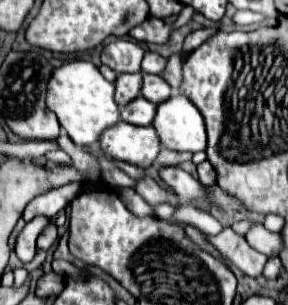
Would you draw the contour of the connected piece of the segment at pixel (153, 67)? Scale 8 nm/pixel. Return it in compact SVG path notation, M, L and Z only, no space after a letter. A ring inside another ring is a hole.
M145 52L141 70L147 74L161 74L165 70L165 64L167 64L167 60L163 56L159 56L155 52Z

